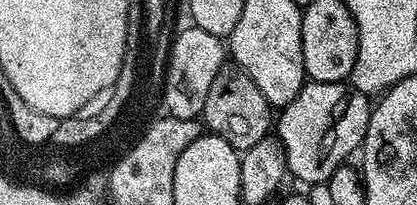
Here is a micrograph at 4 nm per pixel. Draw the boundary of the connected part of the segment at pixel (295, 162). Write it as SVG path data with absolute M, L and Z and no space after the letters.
M348 82L305 83L304 89L286 107L279 109L274 132L284 148L289 173L304 184L327 185L330 174L364 143L373 101Z

